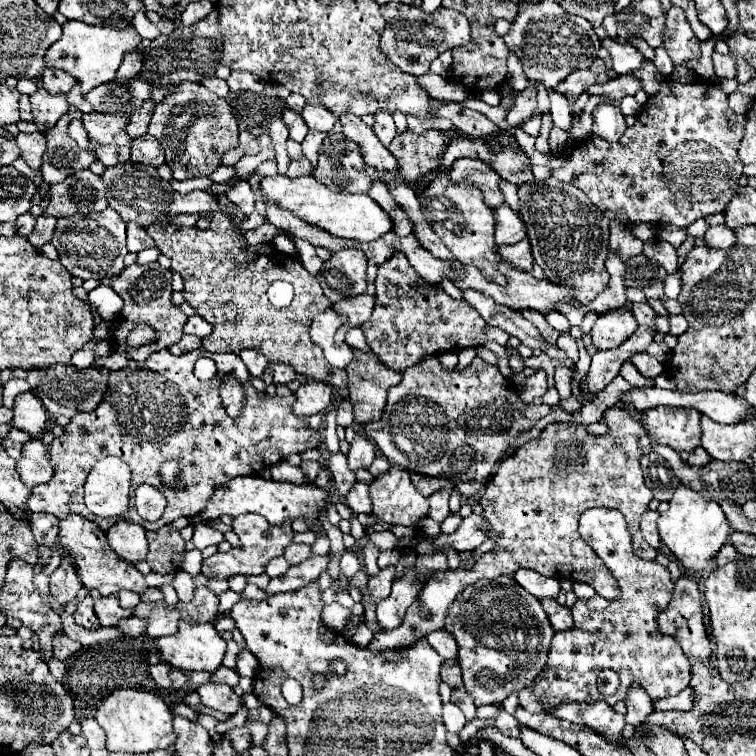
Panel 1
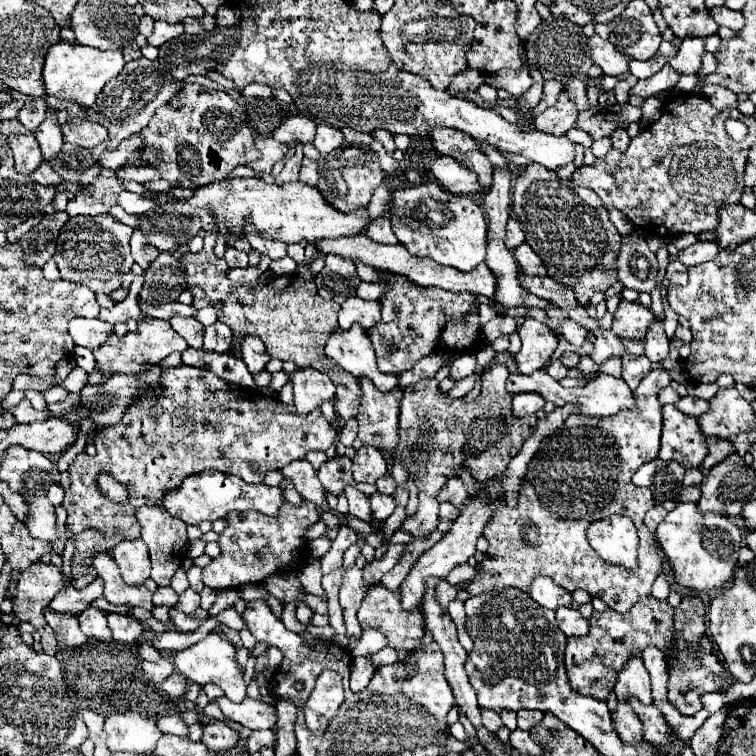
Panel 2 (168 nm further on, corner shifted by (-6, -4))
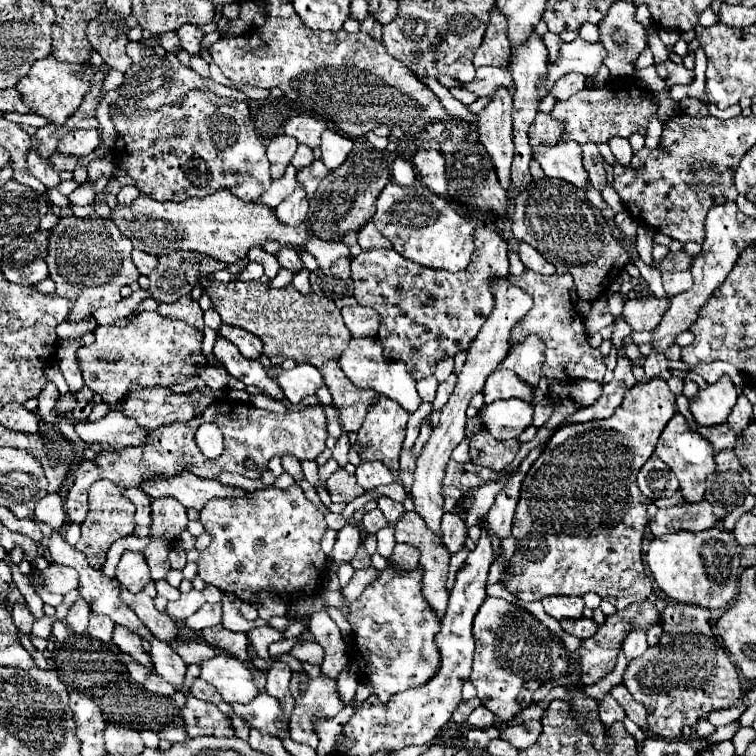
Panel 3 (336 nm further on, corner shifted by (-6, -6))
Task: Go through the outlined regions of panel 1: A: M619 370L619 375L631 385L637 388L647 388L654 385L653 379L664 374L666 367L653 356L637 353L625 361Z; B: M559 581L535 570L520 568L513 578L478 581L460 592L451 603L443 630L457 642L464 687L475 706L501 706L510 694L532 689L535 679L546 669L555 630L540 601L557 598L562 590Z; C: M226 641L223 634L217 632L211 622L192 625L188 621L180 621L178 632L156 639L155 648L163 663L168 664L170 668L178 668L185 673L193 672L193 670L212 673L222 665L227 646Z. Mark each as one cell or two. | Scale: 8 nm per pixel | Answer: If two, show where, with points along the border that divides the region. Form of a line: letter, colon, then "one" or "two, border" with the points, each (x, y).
A: two, border (630, 359), (629, 361), (643, 375), (652, 379)
B: two, border (513, 577), (526, 590), (539, 601)
C: one

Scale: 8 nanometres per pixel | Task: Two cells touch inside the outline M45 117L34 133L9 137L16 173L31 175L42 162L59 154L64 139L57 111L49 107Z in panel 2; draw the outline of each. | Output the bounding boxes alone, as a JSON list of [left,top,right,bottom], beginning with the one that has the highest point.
[[34,107,64,161],[9,133,44,175]]

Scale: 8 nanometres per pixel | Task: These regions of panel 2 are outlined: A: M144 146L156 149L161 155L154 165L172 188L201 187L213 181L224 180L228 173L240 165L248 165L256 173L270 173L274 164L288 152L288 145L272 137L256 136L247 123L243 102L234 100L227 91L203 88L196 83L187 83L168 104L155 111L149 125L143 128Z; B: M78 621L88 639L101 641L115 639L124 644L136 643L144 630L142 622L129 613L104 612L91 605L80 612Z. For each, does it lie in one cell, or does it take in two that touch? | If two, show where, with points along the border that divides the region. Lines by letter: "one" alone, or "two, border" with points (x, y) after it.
A: two, border (255, 135), (253, 143), (258, 150), (258, 158), (247, 164)
B: two, border (108, 612), (105, 617), (113, 638)

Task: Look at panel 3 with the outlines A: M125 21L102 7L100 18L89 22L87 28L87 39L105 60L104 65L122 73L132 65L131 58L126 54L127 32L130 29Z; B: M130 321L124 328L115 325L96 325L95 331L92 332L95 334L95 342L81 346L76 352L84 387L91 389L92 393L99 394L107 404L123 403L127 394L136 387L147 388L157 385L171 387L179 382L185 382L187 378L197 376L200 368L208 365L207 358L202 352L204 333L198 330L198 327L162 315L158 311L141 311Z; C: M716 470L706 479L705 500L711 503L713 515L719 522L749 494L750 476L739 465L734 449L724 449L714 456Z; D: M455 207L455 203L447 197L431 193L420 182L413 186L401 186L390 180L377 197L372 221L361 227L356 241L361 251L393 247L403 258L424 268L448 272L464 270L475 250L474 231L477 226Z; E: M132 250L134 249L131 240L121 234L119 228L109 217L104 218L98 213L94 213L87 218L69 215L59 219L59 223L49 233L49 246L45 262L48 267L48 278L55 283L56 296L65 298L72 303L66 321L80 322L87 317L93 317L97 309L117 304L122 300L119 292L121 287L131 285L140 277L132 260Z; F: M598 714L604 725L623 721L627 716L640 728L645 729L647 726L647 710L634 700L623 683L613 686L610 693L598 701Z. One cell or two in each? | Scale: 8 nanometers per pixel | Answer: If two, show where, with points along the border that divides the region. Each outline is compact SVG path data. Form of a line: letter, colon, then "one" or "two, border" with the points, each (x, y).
A: one
B: one
C: one
D: two, border (372, 220), (375, 228), (392, 246)
E: one
F: two, border (610, 693), (618, 704), (626, 715)

